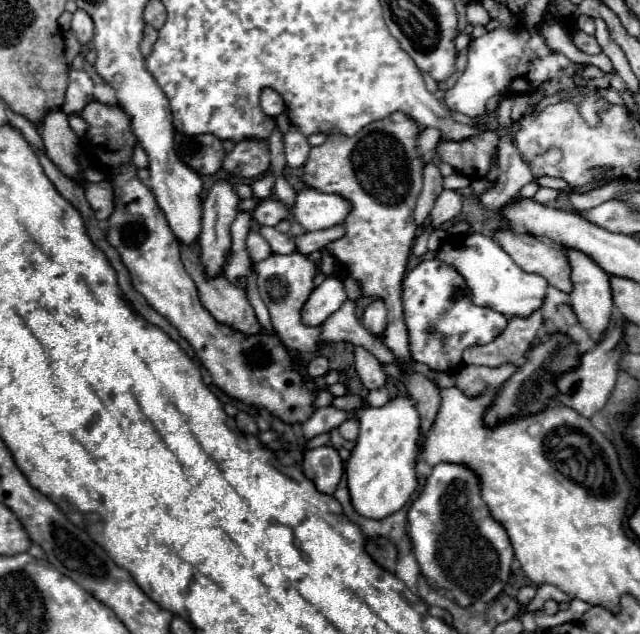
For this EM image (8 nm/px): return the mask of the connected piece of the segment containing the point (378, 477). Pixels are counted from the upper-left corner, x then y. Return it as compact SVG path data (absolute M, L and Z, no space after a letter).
M397 397L379 409L341 411L335 407L323 407L301 425L301 431L307 439L313 439L315 435L333 429L333 425L341 425L347 419L359 421L359 437L351 457L345 463L353 509L369 519L389 517L391 513L397 513L417 489L415 455L419 449L419 413L415 403L409 397Z

